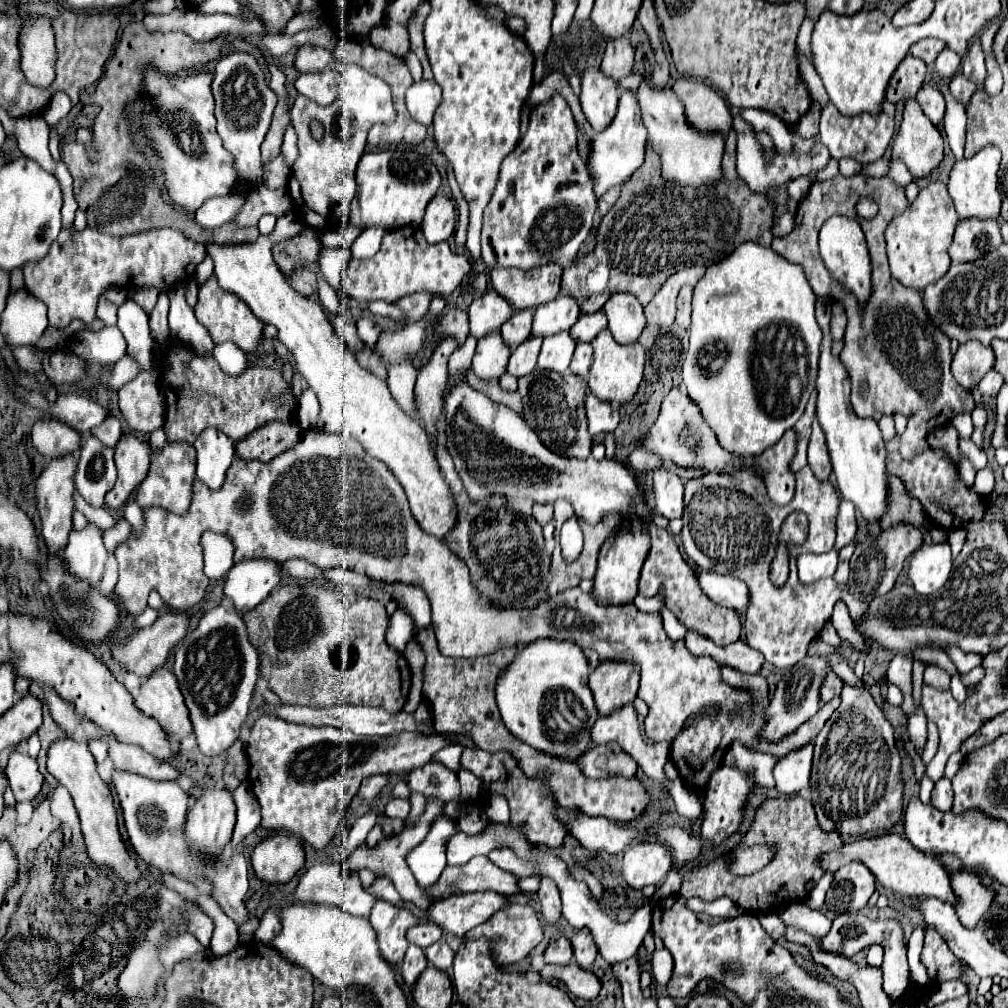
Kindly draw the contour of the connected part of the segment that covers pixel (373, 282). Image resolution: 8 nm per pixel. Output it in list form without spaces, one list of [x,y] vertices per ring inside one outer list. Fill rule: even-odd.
[[[407,225],[395,231],[387,231],[383,235],[381,249],[371,259],[351,259],[349,267],[341,279],[341,287],[349,297],[355,297],[357,301],[373,301],[373,299],[385,299],[387,303],[397,301],[403,295],[427,291],[431,295],[447,297],[457,287],[461,287],[461,281],[467,279],[471,289],[475,293],[487,291],[487,275],[477,271],[473,261],[465,253],[453,253],[449,249],[449,243],[437,243],[429,245],[427,239],[421,233],[421,227]]]

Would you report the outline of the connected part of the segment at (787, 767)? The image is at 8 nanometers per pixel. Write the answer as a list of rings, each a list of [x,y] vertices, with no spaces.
[[[807,743],[801,749],[791,751],[783,759],[779,759],[773,769],[775,789],[785,795],[793,795],[801,787],[807,787],[809,771],[811,771],[811,767],[809,767],[811,755],[813,755],[813,743]]]

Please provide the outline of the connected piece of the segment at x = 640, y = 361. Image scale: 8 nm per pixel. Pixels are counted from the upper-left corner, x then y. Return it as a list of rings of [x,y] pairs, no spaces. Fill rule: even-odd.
[[[609,329],[601,331],[593,341],[593,363],[591,363],[591,371],[589,371],[589,389],[595,397],[599,397],[601,401],[609,401],[609,403],[629,403],[635,393],[637,387],[643,379],[643,365],[645,365],[645,349],[639,343],[631,343],[631,345],[619,345],[613,335],[609,333]]]

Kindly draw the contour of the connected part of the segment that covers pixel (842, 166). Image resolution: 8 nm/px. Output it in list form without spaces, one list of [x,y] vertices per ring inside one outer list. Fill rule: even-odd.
[[[851,158],[839,160],[839,173],[845,177],[853,176],[862,170],[862,165]]]

